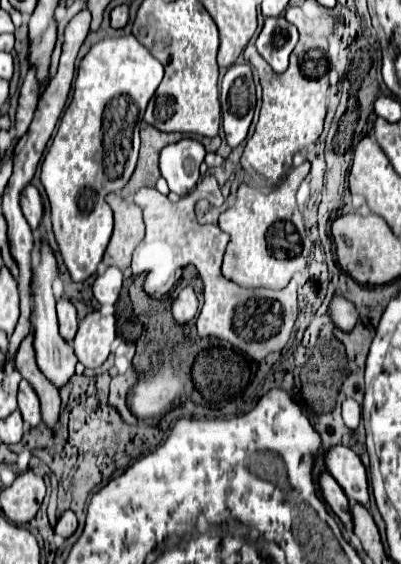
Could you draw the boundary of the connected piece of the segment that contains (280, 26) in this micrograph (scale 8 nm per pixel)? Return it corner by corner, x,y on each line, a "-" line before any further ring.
277,16
265,20
265,26
257,36
255,46
275,72
285,72
297,40
299,40
297,28
283,16

